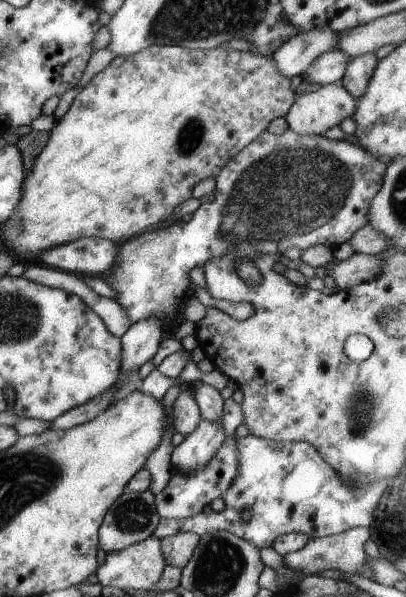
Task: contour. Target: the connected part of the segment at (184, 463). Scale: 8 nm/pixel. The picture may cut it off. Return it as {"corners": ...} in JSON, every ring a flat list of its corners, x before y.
{"corners":[[200,419,196,428,173,447,171,466,174,472,189,473,201,469,212,458,225,438,223,426]]}

